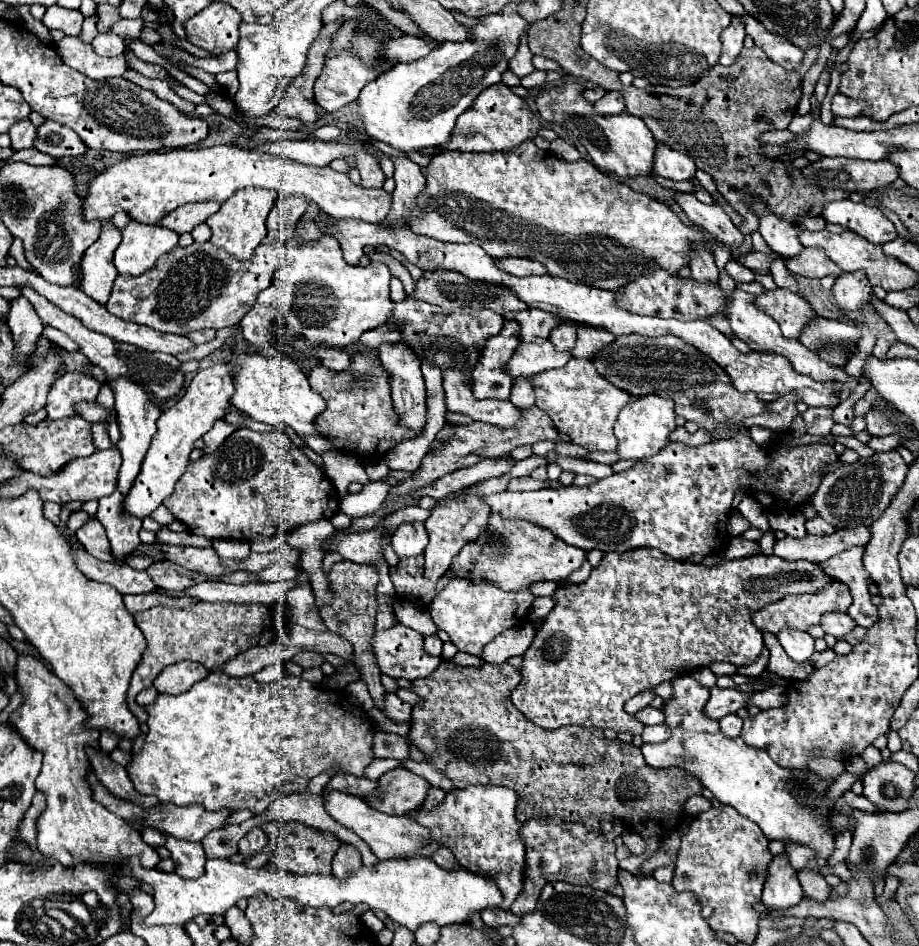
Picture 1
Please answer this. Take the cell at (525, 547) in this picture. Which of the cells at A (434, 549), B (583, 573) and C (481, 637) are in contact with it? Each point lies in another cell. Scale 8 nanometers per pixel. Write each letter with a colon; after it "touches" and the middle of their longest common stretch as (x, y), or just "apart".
A: touches (469, 542)
B: touches (577, 569)
C: touches (504, 589)

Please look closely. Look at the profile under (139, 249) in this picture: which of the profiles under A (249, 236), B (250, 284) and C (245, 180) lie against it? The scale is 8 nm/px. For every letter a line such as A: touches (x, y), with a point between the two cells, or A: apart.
A: apart
B: touches (150, 267)
C: touches (143, 223)

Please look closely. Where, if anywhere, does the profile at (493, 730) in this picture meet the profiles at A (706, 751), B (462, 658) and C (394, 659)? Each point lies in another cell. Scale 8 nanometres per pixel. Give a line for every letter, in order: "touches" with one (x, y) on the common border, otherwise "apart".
A: touches (660, 767)
B: touches (463, 665)
C: touches (428, 675)

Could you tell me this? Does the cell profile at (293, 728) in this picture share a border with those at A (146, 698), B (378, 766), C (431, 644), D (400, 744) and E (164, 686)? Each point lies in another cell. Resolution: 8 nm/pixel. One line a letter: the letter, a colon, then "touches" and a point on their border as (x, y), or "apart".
A: touches (153, 703)
B: touches (366, 767)
C: apart
D: touches (372, 745)
E: touches (184, 691)

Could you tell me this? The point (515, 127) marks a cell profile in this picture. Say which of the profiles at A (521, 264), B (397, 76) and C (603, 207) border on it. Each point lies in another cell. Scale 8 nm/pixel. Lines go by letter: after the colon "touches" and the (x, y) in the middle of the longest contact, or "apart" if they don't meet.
A: apart
B: touches (465, 111)
C: touches (485, 151)

